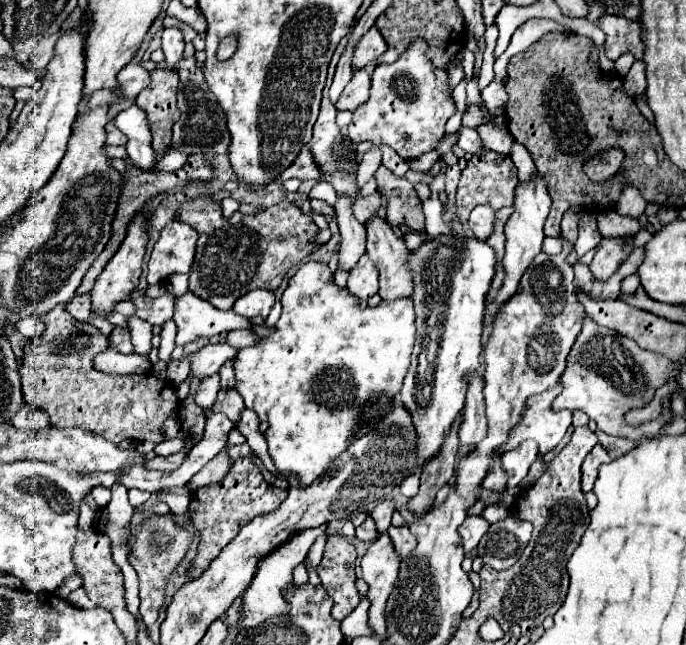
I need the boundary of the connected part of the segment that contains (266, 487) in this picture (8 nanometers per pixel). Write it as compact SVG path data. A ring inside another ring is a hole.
M238 458L232 470L228 472L228 476L224 478L224 482L216 482L212 486L206 486L204 490L198 490L192 496L188 512L194 530L200 534L200 542L198 542L198 554L192 560L190 568L186 570L186 580L192 582L194 578L198 578L210 566L210 562L220 554L220 550L232 538L236 538L236 534L244 524L248 524L252 518L260 514L278 510L278 506L286 500L286 496L288 496L288 488L278 488L268 484L262 478L252 458Z

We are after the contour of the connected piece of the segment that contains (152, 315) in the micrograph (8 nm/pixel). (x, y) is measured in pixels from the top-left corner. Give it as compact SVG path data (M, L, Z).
M146 294L132 298L132 304L136 304L136 316L146 320L148 324L164 324L174 314L174 298L170 294L164 294L160 298L148 298Z

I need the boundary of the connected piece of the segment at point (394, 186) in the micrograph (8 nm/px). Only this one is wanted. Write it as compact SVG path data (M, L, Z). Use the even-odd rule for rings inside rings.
M384 164L374 174L378 190L388 198L388 224L398 226L406 224L414 230L424 230L424 214L420 198L416 196L414 184L406 178L396 178Z

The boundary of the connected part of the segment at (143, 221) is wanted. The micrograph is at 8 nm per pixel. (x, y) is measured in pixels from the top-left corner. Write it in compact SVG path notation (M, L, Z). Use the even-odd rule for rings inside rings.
M142 208L140 212L134 214L134 218L128 224L126 230L126 238L122 240L118 252L112 256L112 260L106 264L106 268L102 270L102 274L96 278L94 288L90 290L92 296L92 310L94 312L102 312L102 314L110 314L114 302L126 300L128 294L132 292L132 288L138 284L140 272L142 272L142 260L146 254L146 244L148 244L148 226L150 226L150 216L146 214L146 208Z

